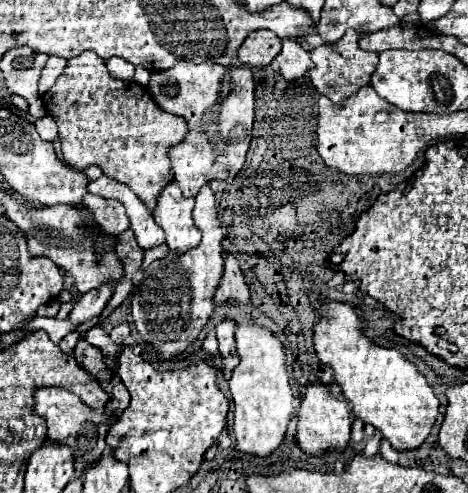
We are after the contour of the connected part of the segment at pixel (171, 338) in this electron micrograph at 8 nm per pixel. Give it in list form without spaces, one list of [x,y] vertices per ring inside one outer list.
[[[208,185],[200,189],[196,195],[194,207],[194,223],[202,231],[200,247],[188,251],[188,255],[170,255],[166,259],[154,261],[142,273],[142,281],[134,289],[132,297],[132,321],[144,343],[152,345],[162,361],[174,359],[184,353],[200,335],[208,319],[212,317],[214,305],[212,297],[224,273],[222,261],[222,229],[218,221],[218,213],[214,207],[214,193]]]

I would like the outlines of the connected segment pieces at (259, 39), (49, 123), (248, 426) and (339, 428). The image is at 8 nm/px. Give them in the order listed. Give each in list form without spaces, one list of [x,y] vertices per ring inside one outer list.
[[[256,31],[240,45],[238,59],[242,65],[268,67],[280,53],[280,49],[282,41],[272,31]]]
[[[46,115],[46,117],[42,117],[42,119],[36,119],[36,129],[38,129],[38,133],[40,133],[40,137],[44,139],[44,141],[54,141],[56,137],[58,137],[58,129],[56,129],[56,121],[50,117],[50,115]]]
[[[244,323],[236,325],[236,345],[240,363],[228,381],[234,401],[232,433],[236,437],[236,449],[240,453],[268,457],[282,445],[288,423],[296,415],[284,365],[284,347],[268,329]]]
[[[314,383],[308,385],[308,391],[302,399],[302,407],[298,411],[298,445],[308,455],[324,455],[326,451],[338,451],[342,453],[350,443],[350,429],[352,429],[354,415],[350,411],[350,403],[338,395],[332,397],[328,391],[328,385]]]

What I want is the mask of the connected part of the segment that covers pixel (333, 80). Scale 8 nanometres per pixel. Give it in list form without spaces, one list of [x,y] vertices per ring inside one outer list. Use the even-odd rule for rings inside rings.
[[[348,31],[348,35],[344,35],[344,39],[336,41],[336,43],[324,43],[324,45],[316,47],[310,53],[310,57],[316,65],[310,71],[312,85],[316,87],[316,91],[320,95],[326,95],[336,107],[340,107],[348,97],[356,95],[364,85],[370,85],[370,77],[378,65],[376,53],[362,51],[358,47],[358,33],[356,31]]]

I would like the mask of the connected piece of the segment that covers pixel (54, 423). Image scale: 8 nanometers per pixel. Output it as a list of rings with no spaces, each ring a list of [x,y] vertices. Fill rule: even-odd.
[[[52,387],[52,389],[40,389],[36,391],[36,413],[40,413],[46,423],[48,423],[48,439],[52,443],[62,443],[72,447],[74,459],[76,459],[76,477],[82,477],[84,467],[96,463],[104,451],[106,451],[106,433],[108,433],[108,423],[106,423],[106,415],[100,409],[90,409],[84,407],[84,403],[80,403],[76,399],[76,395],[72,395],[70,391],[64,391],[60,387]]]

